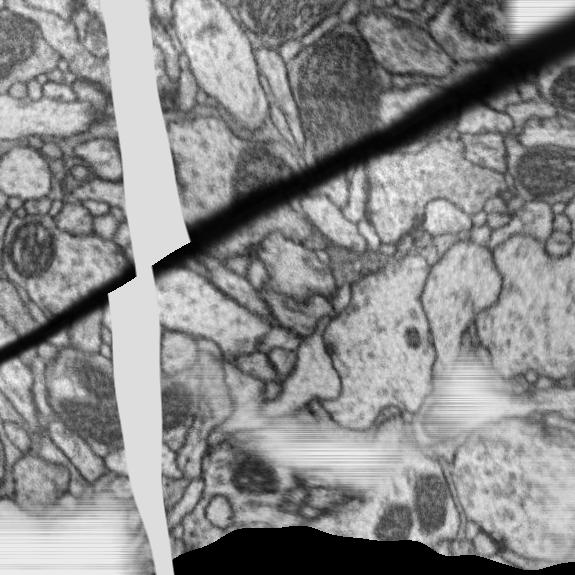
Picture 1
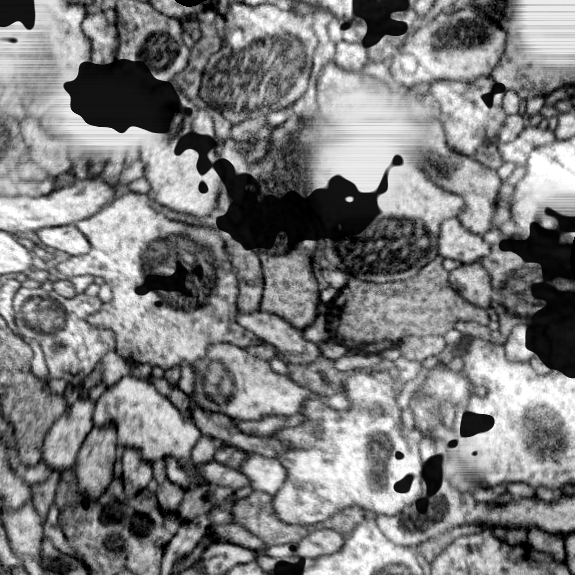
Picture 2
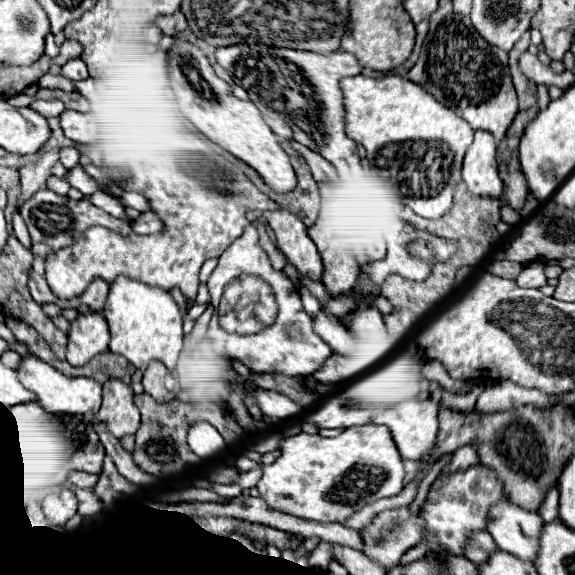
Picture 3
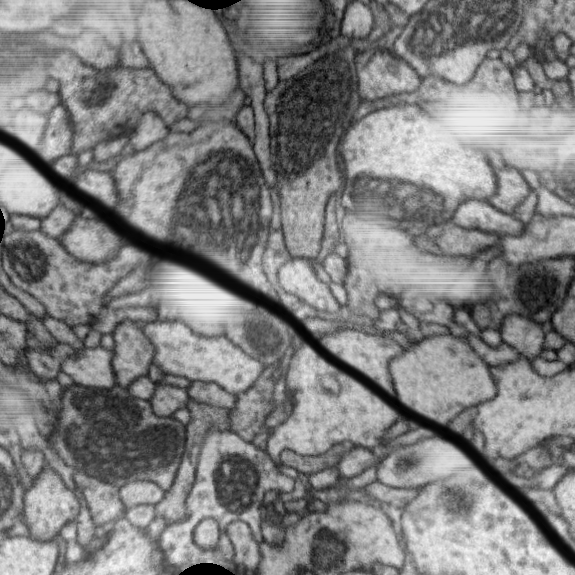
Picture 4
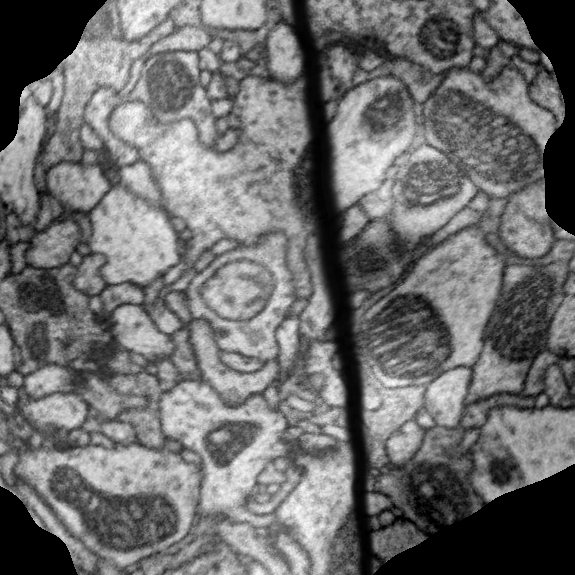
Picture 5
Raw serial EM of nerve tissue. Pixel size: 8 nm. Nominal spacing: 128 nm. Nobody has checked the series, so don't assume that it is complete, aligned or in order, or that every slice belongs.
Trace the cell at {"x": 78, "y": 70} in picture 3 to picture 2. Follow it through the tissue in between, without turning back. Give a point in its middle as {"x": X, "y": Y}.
{"x": 29, "y": 171}

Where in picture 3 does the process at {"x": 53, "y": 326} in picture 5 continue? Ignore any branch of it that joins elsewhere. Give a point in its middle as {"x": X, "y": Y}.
{"x": 162, "y": 446}

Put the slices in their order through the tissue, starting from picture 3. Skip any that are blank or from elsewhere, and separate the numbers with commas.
3, 5, 2, 1, 4

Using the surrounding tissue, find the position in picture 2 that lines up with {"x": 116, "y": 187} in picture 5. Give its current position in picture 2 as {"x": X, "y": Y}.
{"x": 92, "y": 392}

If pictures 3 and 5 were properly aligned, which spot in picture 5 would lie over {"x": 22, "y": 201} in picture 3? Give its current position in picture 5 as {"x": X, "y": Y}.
{"x": 166, "y": 45}

